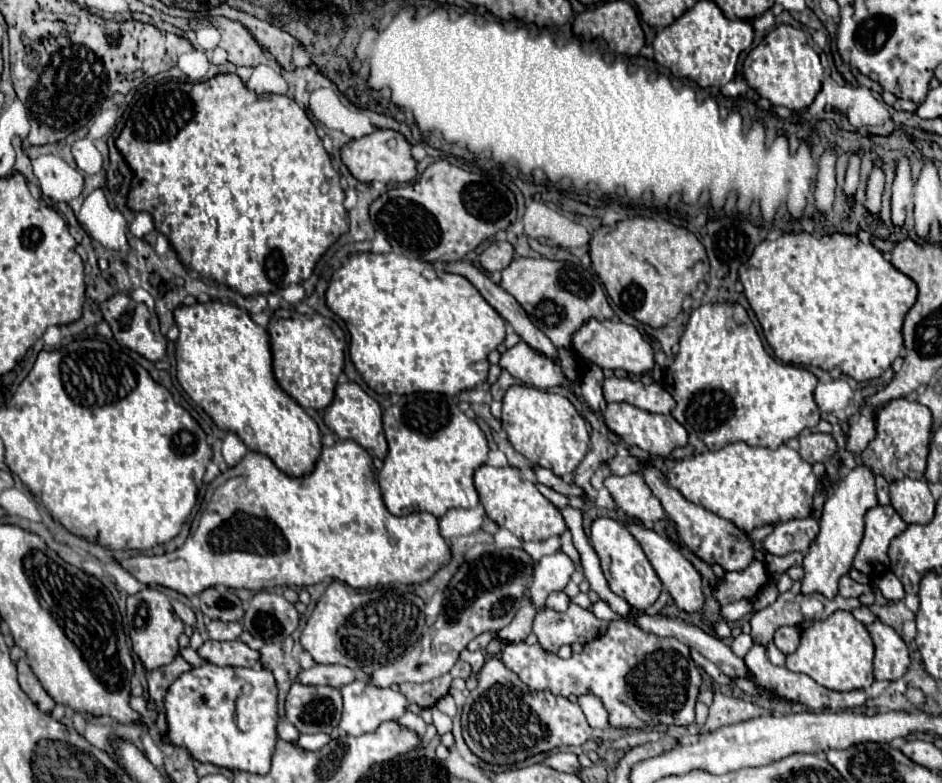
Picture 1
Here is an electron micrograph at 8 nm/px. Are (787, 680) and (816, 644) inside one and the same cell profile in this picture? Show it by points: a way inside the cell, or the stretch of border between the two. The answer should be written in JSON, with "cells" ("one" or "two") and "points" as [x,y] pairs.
{"cells":"two","points":[[785,666],[789,671],[808,675],[819,685],[833,691],[865,690]]}

